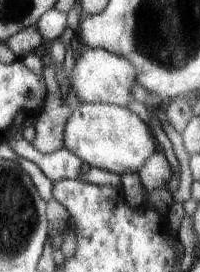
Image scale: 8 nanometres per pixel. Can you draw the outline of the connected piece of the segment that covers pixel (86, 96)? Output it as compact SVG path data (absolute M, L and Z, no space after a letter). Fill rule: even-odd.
M82 47L80 58L76 58L76 68L70 81L70 92L74 92L83 103L106 103L127 107L134 99L132 86L137 82L137 70L129 58L113 52L90 47Z

